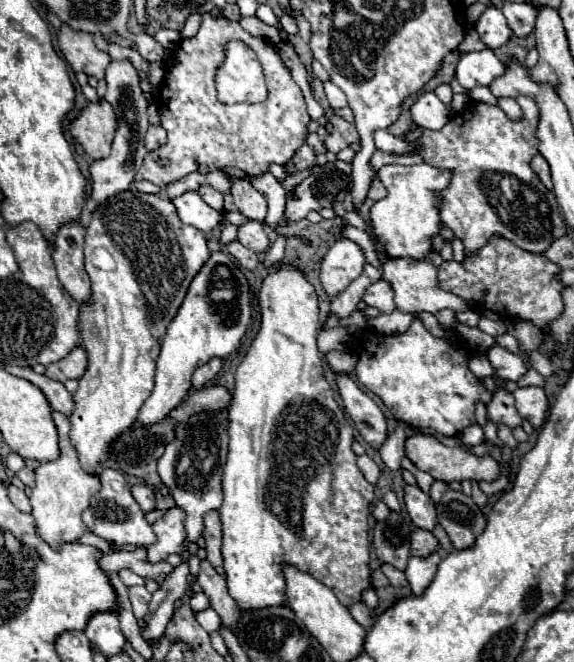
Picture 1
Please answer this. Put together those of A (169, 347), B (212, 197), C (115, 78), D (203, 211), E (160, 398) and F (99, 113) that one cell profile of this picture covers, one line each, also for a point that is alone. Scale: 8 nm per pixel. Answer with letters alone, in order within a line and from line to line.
A E
B
C
D
F

